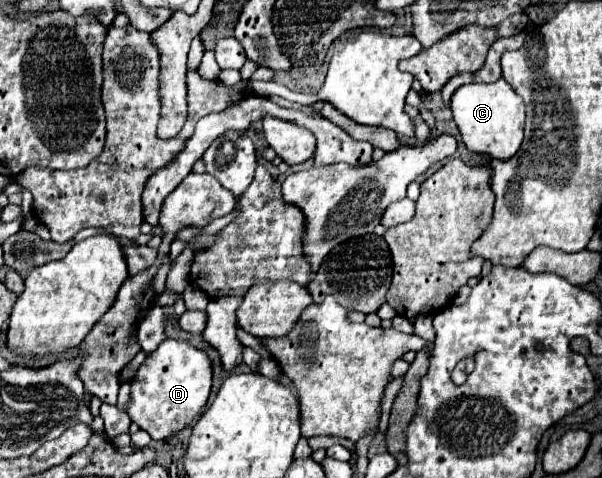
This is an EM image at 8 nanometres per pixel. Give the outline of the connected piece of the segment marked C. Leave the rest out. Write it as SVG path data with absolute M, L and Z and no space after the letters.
M501 78L493 84L465 84L461 86L453 98L451 98L451 112L455 118L455 124L461 132L463 144L467 146L469 152L479 154L479 156L487 156L485 160L509 160L521 146L523 142L523 126L525 126L525 104L521 100L521 96Z

